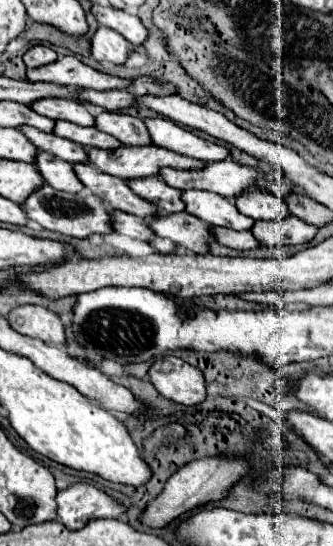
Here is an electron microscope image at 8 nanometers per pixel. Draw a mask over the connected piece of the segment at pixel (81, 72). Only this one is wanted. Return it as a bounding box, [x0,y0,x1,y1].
[26,55,130,91]

